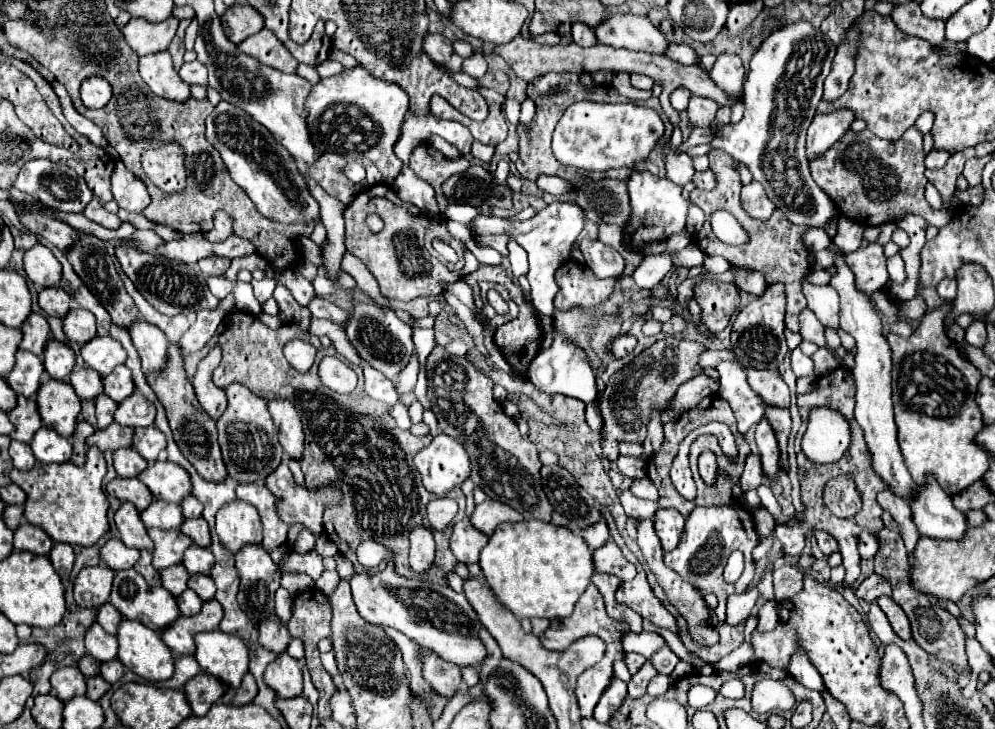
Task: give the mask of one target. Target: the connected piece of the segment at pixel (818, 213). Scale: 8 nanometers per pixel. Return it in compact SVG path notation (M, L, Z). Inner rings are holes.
M799 20L775 30L769 38L763 40L761 48L751 58L751 70L745 78L745 116L739 124L727 124L721 132L715 134L711 148L719 148L727 152L731 158L741 160L751 170L753 178L761 182L777 208L781 208L793 224L807 224L813 228L823 228L825 222L835 214L835 206L817 188L809 174L809 164L805 160L805 132L815 116L815 108L821 100L823 80L831 72L831 64L835 58L835 44L819 30L813 28L811 22Z

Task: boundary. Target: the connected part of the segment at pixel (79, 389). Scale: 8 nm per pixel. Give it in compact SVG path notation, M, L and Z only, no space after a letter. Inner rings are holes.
M83 368L83 370L75 370L71 374L71 386L75 388L77 396L81 400L95 400L103 388L101 388L101 376L99 372L91 370L91 368Z

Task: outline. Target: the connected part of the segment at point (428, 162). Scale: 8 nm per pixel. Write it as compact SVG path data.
M421 144L415 148L413 156L411 156L411 170L425 182L429 182L435 190L435 198L439 202L439 208L445 210L447 208L447 200L441 192L441 184L457 174L457 172L463 172L465 168L469 168L469 162L461 156L457 160L449 160L445 158L441 152L437 152L431 144Z

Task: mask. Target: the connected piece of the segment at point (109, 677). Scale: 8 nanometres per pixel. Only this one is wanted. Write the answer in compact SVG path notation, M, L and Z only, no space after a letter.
M109 660L109 662L103 662L101 668L99 668L99 674L109 682L109 684L115 684L117 680L121 680L125 672L125 666L119 662L119 660Z

